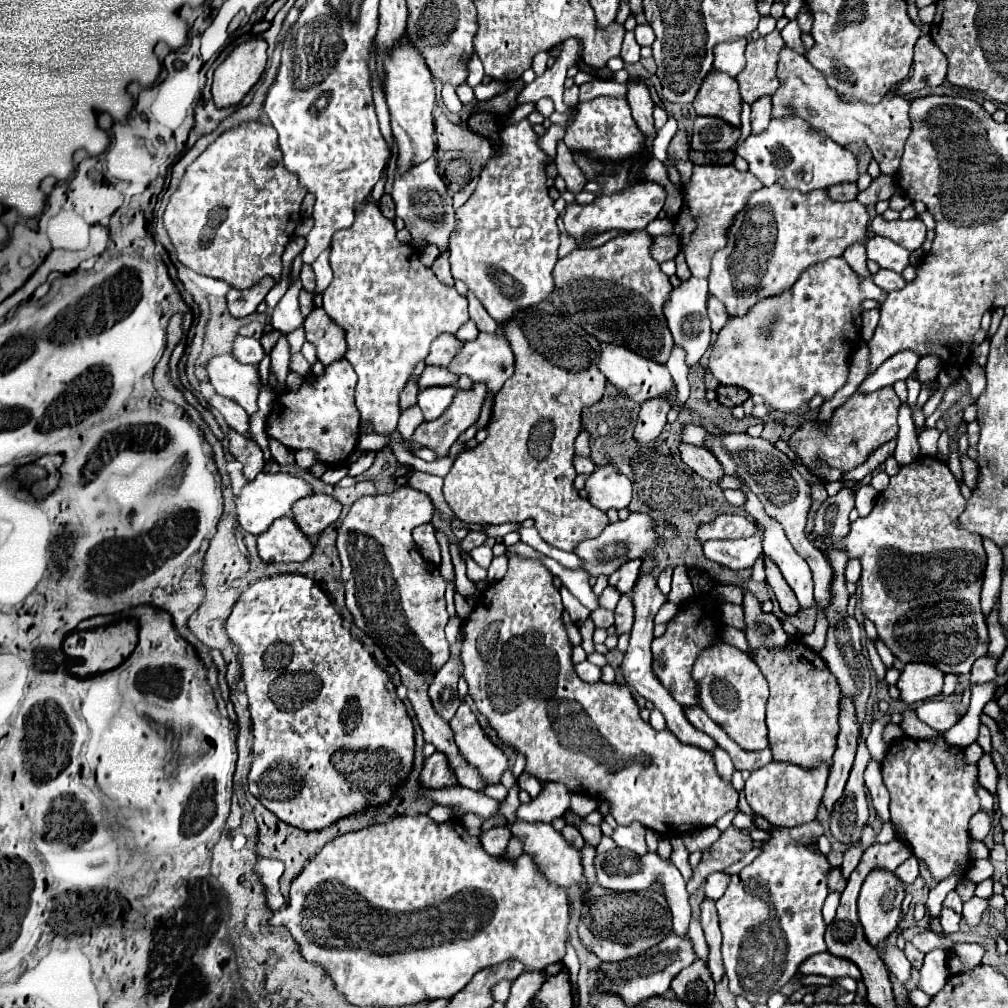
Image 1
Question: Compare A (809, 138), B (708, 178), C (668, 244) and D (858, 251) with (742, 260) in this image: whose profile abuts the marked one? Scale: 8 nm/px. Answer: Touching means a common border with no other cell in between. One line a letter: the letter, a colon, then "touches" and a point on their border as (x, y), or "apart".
A: touches (794, 188)
B: touches (729, 230)
C: apart
D: touches (850, 245)

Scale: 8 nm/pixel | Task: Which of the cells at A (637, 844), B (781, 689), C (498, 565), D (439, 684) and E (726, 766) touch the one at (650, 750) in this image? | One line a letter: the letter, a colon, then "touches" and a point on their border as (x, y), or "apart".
A: touches (633, 821)
B: apart
C: touches (504, 574)
D: touches (460, 666)
E: touches (717, 771)

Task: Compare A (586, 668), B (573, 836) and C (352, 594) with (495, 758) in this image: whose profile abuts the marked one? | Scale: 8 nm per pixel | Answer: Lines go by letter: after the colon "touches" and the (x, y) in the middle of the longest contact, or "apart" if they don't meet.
A: apart
B: apart
C: touches (463, 757)

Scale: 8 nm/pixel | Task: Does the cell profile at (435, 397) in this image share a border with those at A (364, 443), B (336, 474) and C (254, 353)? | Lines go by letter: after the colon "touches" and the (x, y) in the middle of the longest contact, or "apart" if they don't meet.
A: apart
B: apart
C: apart

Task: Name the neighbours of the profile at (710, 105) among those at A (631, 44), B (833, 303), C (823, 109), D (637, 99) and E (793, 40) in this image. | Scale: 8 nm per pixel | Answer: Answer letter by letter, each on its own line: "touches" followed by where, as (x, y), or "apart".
A: apart
B: apart
C: apart
D: apart
E: apart

